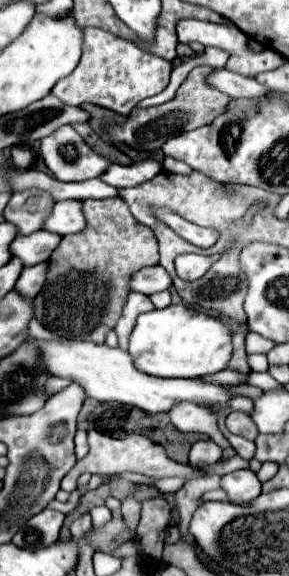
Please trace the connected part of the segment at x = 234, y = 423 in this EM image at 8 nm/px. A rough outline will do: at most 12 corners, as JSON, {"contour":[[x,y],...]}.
{"contour":[[243,411],[227,415],[227,429],[255,441],[255,423]]}

